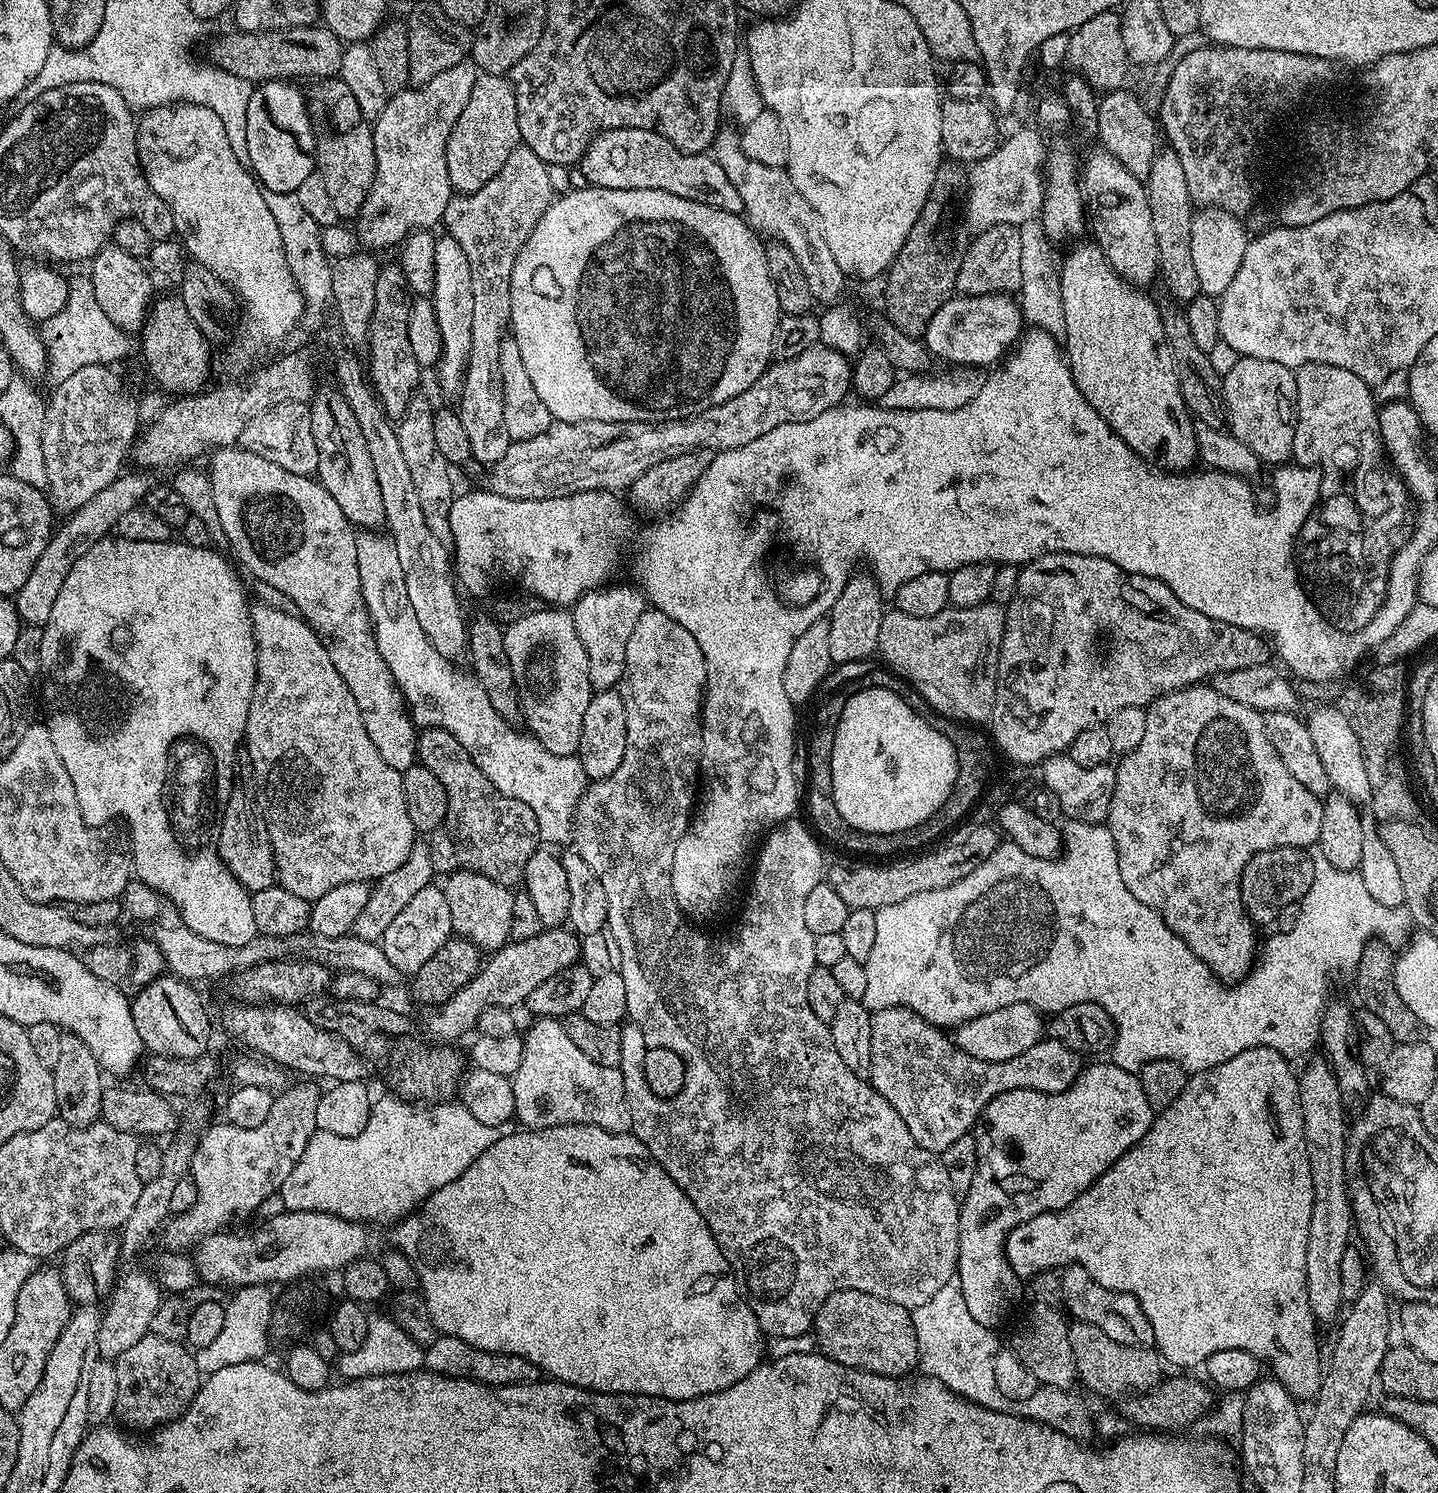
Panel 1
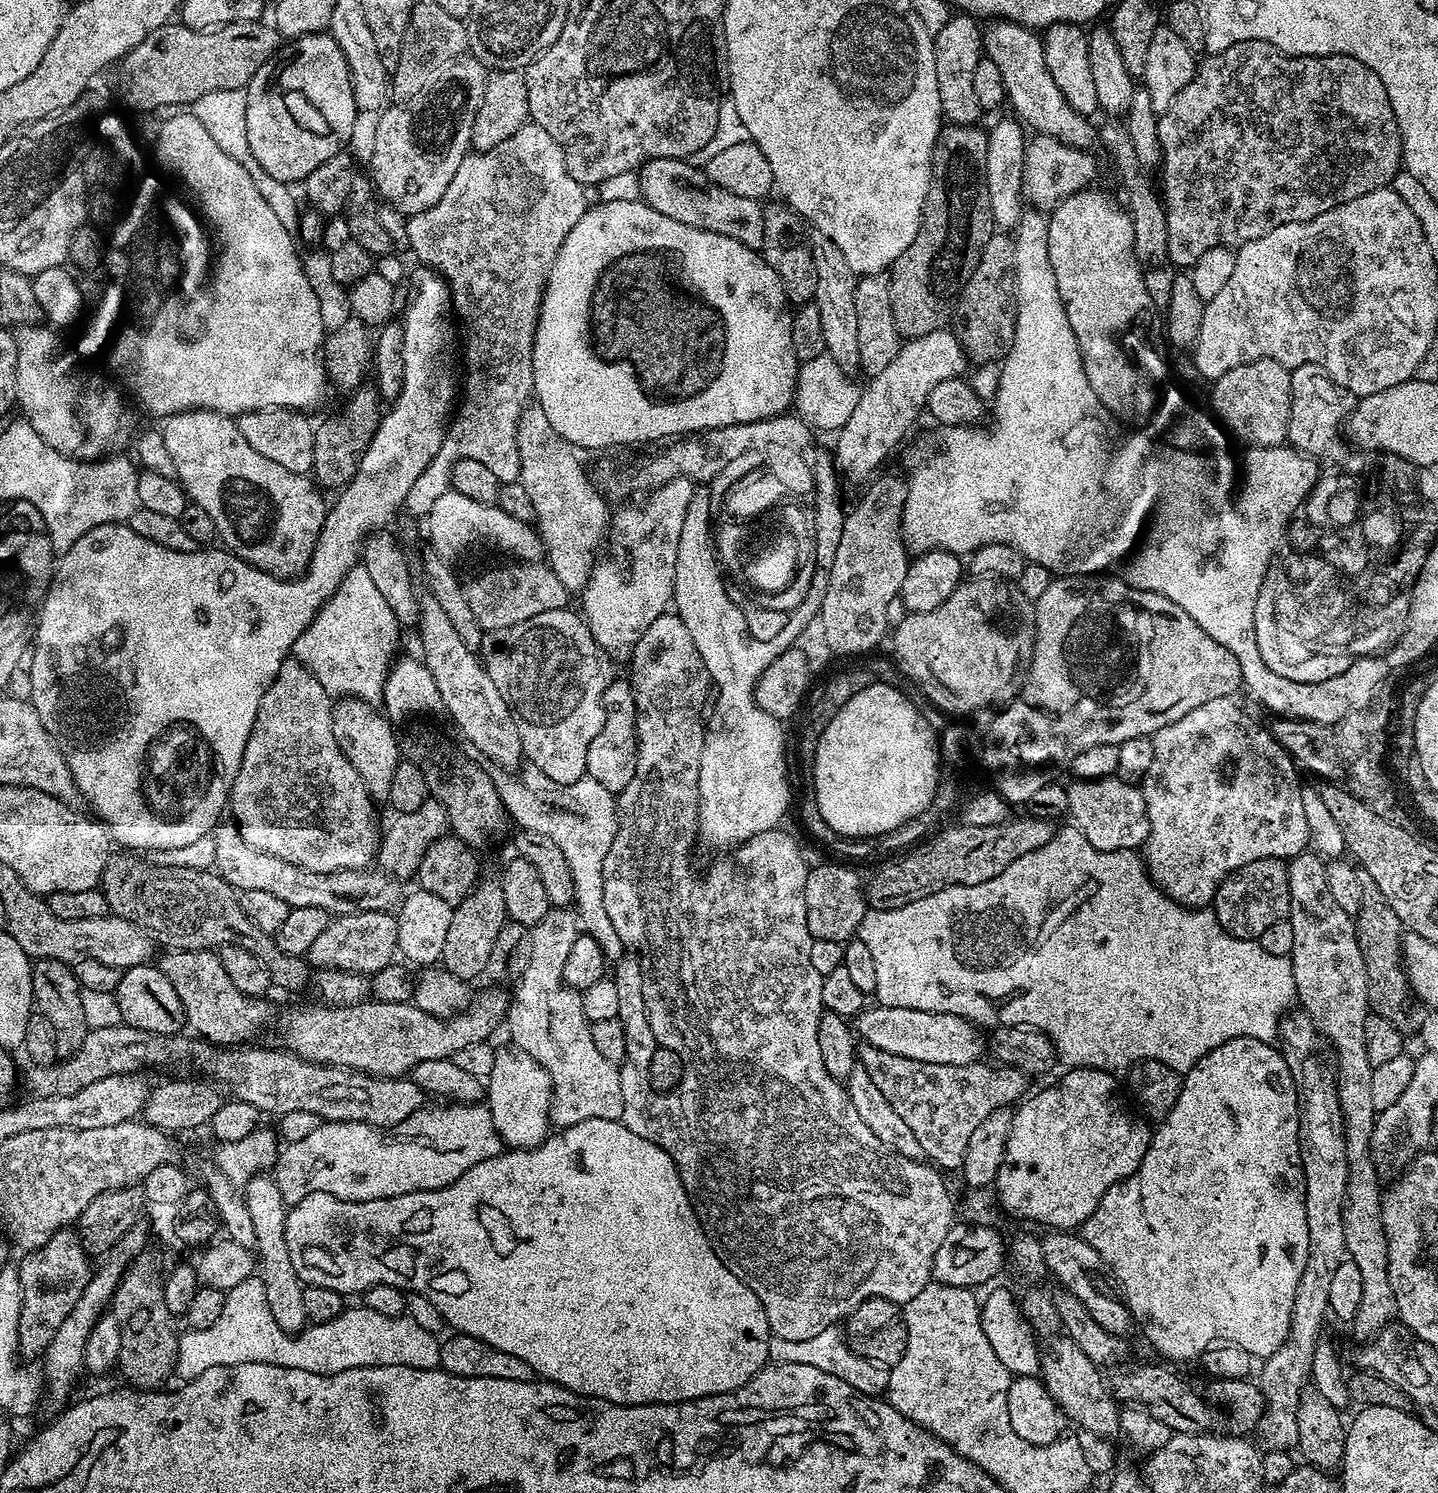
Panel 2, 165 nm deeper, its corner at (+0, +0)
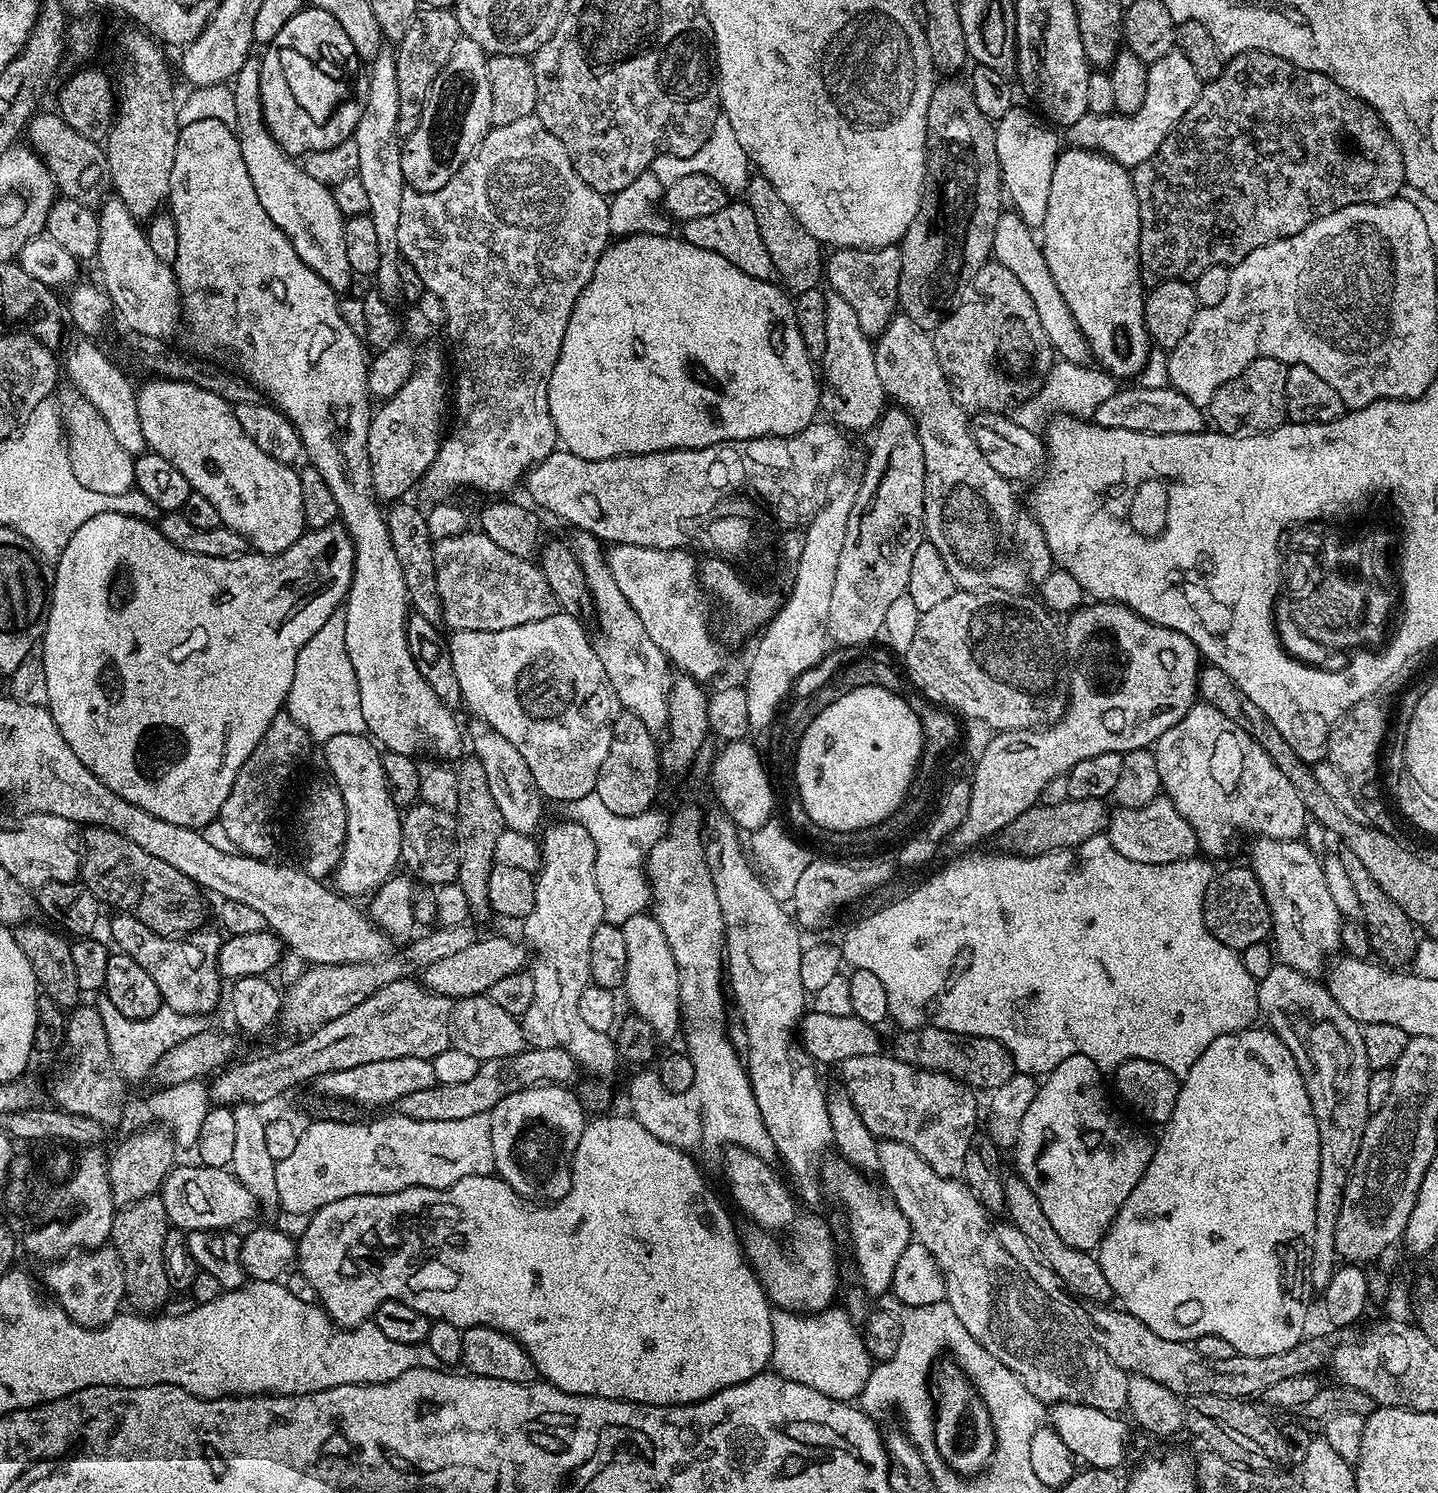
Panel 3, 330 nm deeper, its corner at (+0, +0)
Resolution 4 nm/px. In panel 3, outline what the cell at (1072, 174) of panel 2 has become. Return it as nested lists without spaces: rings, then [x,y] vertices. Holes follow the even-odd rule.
[[[1173,50],[1162,58],[1158,58],[1148,66],[1146,82],[1146,102],[1142,110],[1129,116],[1113,114],[1111,116],[1095,116],[1087,112],[1078,122],[1067,125],[1067,143],[1074,148],[1086,148],[1089,152],[1103,153],[1123,168],[1135,170],[1146,158],[1150,158],[1166,142],[1166,138],[1178,126],[1178,122],[1198,102],[1202,81],[1200,75],[1190,66],[1190,58],[1186,58],[1178,50]]]

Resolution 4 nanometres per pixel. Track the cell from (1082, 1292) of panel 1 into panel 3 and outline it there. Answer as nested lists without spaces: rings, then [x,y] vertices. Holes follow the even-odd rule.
[[[1019,1174],[1005,1175],[1004,1184],[1003,1211],[1006,1215],[1008,1214],[1007,1219],[1014,1226],[1018,1226],[1018,1230],[1022,1230],[1022,1234],[1026,1234],[1026,1238],[1030,1238],[1030,1242],[1040,1251],[1040,1255],[1044,1257],[1050,1270],[1054,1270],[1054,1274],[1058,1274],[1058,1278],[1062,1278],[1062,1282],[1066,1282],[1066,1286],[1081,1300],[1108,1304],[1113,1299],[1112,1287],[1110,1282],[1106,1282],[1106,1274],[1102,1274],[1099,1259],[1092,1252],[1074,1250],[1074,1246],[1066,1246],[1066,1242],[1062,1242],[1058,1230],[1054,1230],[1054,1226],[1050,1226],[1050,1218],[1046,1218],[1042,1205],[1038,1203],[1038,1198],[1034,1195],[1034,1190],[1030,1190],[1030,1186],[1026,1186],[1026,1182]]]

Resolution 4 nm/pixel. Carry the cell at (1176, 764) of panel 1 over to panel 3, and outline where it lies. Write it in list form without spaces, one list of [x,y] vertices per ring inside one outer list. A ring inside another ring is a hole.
[[[1197,702],[1192,705],[1192,709],[1183,716],[1174,726],[1170,726],[1170,730],[1166,730],[1166,734],[1162,734],[1154,745],[1156,753],[1156,761],[1158,762],[1158,774],[1162,785],[1163,795],[1171,800],[1172,805],[1178,810],[1178,814],[1182,814],[1182,818],[1186,818],[1186,822],[1190,822],[1190,826],[1196,831],[1196,843],[1199,851],[1205,857],[1217,858],[1224,852],[1224,847],[1228,844],[1228,839],[1235,832],[1256,832],[1257,837],[1269,836],[1275,840],[1298,840],[1303,837],[1304,829],[1309,823],[1310,817],[1304,808],[1304,803],[1300,797],[1300,792],[1294,790],[1294,786],[1290,782],[1290,778],[1286,778],[1286,774],[1282,774],[1282,770],[1278,770],[1278,766],[1270,758],[1270,754],[1266,754],[1266,750],[1262,750],[1262,746],[1258,746],[1258,742],[1246,730],[1242,730],[1242,726],[1238,726],[1230,718],[1226,718],[1226,714],[1222,714],[1222,710],[1214,710],[1214,706]]]

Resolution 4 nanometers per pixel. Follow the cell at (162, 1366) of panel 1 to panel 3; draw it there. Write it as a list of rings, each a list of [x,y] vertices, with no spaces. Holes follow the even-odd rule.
[[[157,1194],[147,1196],[133,1204],[123,1205],[113,1215],[111,1247],[116,1249],[124,1271],[124,1294],[127,1303],[133,1304],[135,1311],[140,1314],[156,1314],[168,1300],[170,1289],[166,1278],[166,1234],[170,1225],[166,1206]]]

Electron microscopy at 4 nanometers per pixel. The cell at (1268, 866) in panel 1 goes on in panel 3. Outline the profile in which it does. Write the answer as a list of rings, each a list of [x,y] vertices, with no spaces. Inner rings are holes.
[[[1251,867],[1228,868],[1225,872],[1217,871],[1212,877],[1210,886],[1204,895],[1204,921],[1227,948],[1243,950],[1246,946],[1254,946],[1254,942],[1265,942],[1272,930],[1272,911],[1264,897],[1262,886]]]

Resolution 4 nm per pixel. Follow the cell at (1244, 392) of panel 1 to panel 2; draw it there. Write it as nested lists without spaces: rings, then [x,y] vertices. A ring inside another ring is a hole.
[[[1255,360],[1226,370],[1211,385],[1210,407],[1219,423],[1253,448],[1279,448],[1287,441],[1292,401],[1292,374],[1273,360]]]

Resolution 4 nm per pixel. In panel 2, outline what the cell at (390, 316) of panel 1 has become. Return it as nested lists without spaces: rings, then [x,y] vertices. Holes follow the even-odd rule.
[[[361,386],[347,397],[348,405],[337,420],[324,420],[321,424],[315,425],[314,462],[311,475],[321,489],[342,490],[352,481],[360,465],[362,454],[370,446],[376,431],[380,428],[382,400],[375,387],[368,387]]]

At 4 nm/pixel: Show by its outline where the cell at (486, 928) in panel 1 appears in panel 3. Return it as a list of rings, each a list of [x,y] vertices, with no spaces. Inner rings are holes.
[[[423,802],[413,804],[403,813],[400,821],[400,858],[403,867],[408,867],[407,871],[417,881],[420,879],[421,885],[457,883],[460,875],[460,840],[456,834],[455,815]]]

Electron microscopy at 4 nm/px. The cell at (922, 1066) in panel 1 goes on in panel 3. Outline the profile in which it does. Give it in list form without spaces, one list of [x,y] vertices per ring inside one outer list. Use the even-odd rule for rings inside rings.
[[[891,1054],[846,1058],[844,1063],[839,1065],[838,1072],[840,1072],[841,1077],[839,1076],[839,1079],[842,1081],[844,1089],[850,1094],[850,1102],[854,1102],[858,1114],[862,1116],[862,1122],[866,1122],[866,1130],[870,1130],[873,1136],[885,1140],[897,1140],[906,1146],[910,1146],[910,1150],[918,1153],[928,1163],[930,1170],[934,1170],[939,1176],[963,1177],[963,1163],[966,1162],[966,1152],[971,1146],[972,1137],[978,1132],[978,1127],[976,1127],[977,1093],[973,1089],[969,1088],[967,1084],[963,1084],[962,1081],[956,1080],[953,1076],[948,1076],[945,1072],[931,1072],[925,1068],[915,1068],[906,1062],[896,1060]]]

